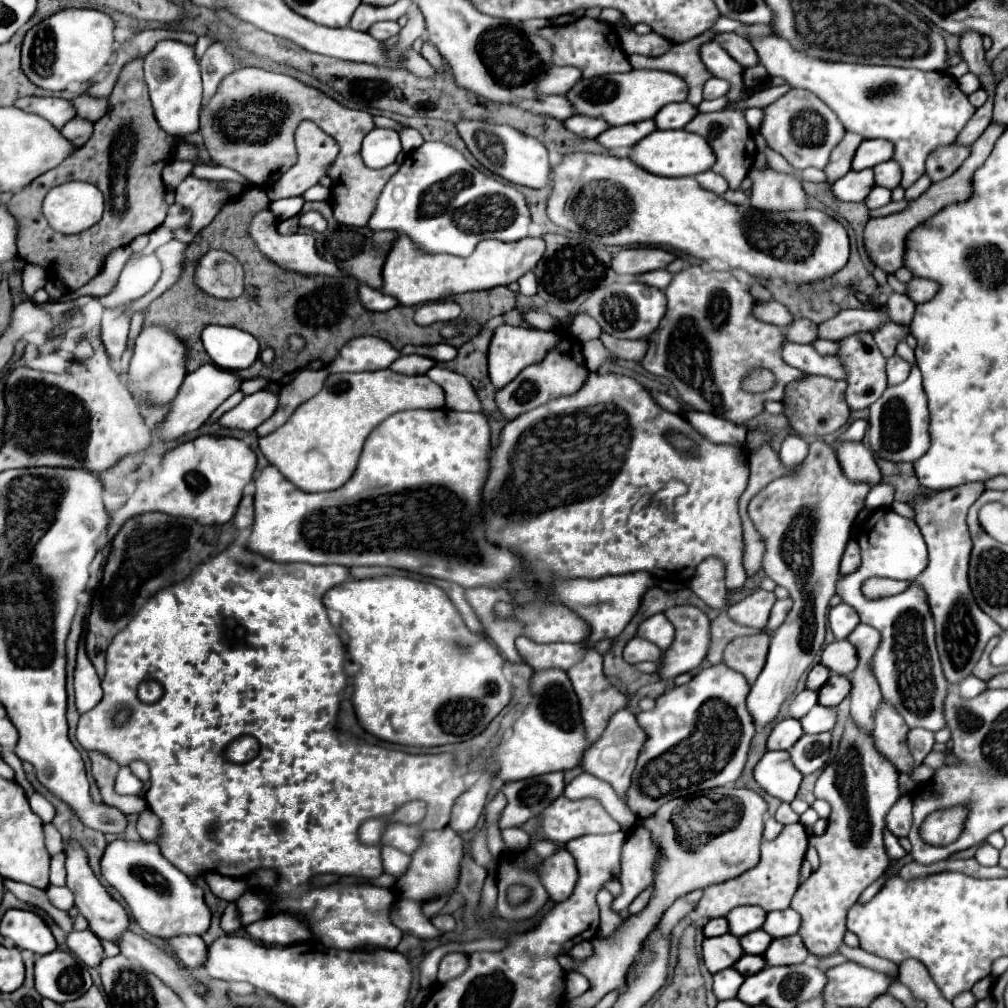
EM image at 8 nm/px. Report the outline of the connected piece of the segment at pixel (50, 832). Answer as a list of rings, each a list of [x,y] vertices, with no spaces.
[[[43,824],[43,832],[45,832],[45,846],[47,846],[47,852],[53,856],[53,854],[59,854],[63,850],[63,836],[57,832],[57,828],[53,824]]]

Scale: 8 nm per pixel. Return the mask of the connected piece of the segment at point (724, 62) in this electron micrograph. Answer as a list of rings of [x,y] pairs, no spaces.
[[[709,42],[701,48],[701,60],[705,64],[705,68],[715,76],[715,78],[723,78],[731,84],[729,92],[725,94],[725,98],[729,102],[737,102],[747,98],[745,96],[745,86],[743,86],[743,68],[721,48],[719,42]]]

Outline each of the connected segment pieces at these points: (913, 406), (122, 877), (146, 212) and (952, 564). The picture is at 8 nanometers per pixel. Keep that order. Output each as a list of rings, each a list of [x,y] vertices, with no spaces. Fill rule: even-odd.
[[[905,340],[900,341],[896,354],[911,364],[911,374],[905,382],[887,388],[887,392],[871,406],[869,416],[869,444],[877,458],[891,460],[891,462],[915,462],[929,450],[929,410],[927,410],[927,398],[921,386],[921,370],[915,362],[914,350]]]
[[[113,840],[101,860],[101,874],[125,898],[133,918],[151,936],[201,936],[211,926],[211,910],[203,900],[203,890],[193,884],[179,868],[169,864],[169,860],[161,856],[157,844]]]
[[[133,60],[123,68],[109,102],[111,108],[99,122],[95,122],[95,132],[89,142],[69,156],[65,164],[53,168],[45,176],[39,176],[33,180],[33,184],[13,194],[7,204],[21,224],[17,240],[19,258],[27,264],[43,266],[47,276],[63,282],[69,292],[75,292],[87,284],[103,268],[109,252],[131,244],[131,240],[135,240],[139,234],[153,232],[163,224],[167,214],[161,170],[169,162],[169,144],[173,144],[177,138],[163,132],[153,116],[147,84],[143,80],[143,60]],[[69,180],[91,182],[105,194],[103,218],[93,228],[77,236],[53,232],[41,212],[41,200],[49,188]]]
[[[969,482],[957,488],[933,492],[927,496],[917,496],[913,500],[913,512],[915,512],[915,524],[919,526],[925,544],[929,548],[929,564],[927,568],[913,580],[887,580],[887,578],[873,578],[863,584],[863,592],[869,598],[883,598],[883,596],[893,596],[909,588],[909,584],[915,584],[925,590],[931,614],[935,620],[937,628],[937,652],[943,664],[943,672],[947,682],[957,684],[965,676],[971,674],[973,666],[981,658],[981,652],[989,638],[1001,634],[999,624],[985,616],[985,612],[977,606],[969,578],[967,578],[967,568],[969,568],[969,554],[971,554],[971,536],[967,528],[967,510],[969,506],[983,494],[985,484],[983,482]]]

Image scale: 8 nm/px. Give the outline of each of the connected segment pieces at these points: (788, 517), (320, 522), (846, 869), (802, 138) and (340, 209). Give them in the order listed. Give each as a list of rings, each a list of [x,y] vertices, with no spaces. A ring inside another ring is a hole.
[[[815,440],[809,446],[807,458],[793,474],[773,480],[749,504],[749,518],[765,542],[763,572],[775,584],[787,588],[793,598],[789,616],[771,636],[767,664],[747,696],[747,708],[757,726],[775,720],[787,696],[795,690],[797,680],[823,646],[825,618],[829,600],[835,594],[841,554],[869,490],[867,484],[845,480],[833,448],[827,442]]]
[[[447,408],[397,412],[373,428],[365,440],[353,478],[337,490],[307,494],[295,488],[275,466],[267,466],[255,478],[255,524],[247,546],[275,562],[341,564],[349,568],[393,566],[421,576],[449,580],[463,588],[505,586],[515,592],[519,604],[525,604],[533,598],[533,588],[521,580],[523,562],[513,552],[491,546],[485,540],[479,516],[489,448],[489,422],[481,412],[455,412]]]
[[[849,718],[833,764],[825,766],[815,784],[815,798],[823,798],[831,804],[829,826],[825,834],[811,836],[811,844],[817,848],[821,864],[807,882],[797,888],[791,900],[791,908],[801,916],[799,936],[815,956],[827,956],[839,950],[843,934],[847,932],[845,922],[849,908],[889,866],[889,856],[883,846],[885,814],[901,792],[897,788],[895,766],[873,746],[873,734],[861,730],[853,718]]]
[[[791,88],[779,100],[763,108],[763,122],[759,132],[767,140],[767,144],[775,152],[779,152],[795,170],[803,170],[809,166],[825,168],[831,150],[845,136],[845,128],[837,120],[835,112],[815,94],[797,88]]]
[[[239,68],[231,74],[227,74],[221,80],[217,92],[209,100],[203,100],[199,118],[201,118],[203,144],[209,152],[209,156],[213,160],[225,164],[227,168],[237,170],[239,174],[243,174],[247,180],[251,180],[257,186],[275,184],[279,180],[279,176],[285,174],[295,164],[295,144],[293,144],[295,128],[299,126],[301,120],[315,122],[325,134],[329,134],[339,144],[339,154],[337,154],[335,162],[331,164],[329,174],[331,174],[331,182],[333,182],[333,188],[331,188],[333,216],[337,222],[343,222],[343,224],[365,226],[375,208],[379,194],[391,176],[399,169],[398,164],[397,167],[396,165],[389,165],[378,170],[369,169],[363,164],[360,155],[361,140],[369,130],[375,128],[373,116],[369,112],[349,110],[349,108],[341,106],[339,102],[335,102],[333,98],[325,96],[323,92],[309,88],[309,86],[301,84],[299,80],[285,76],[285,74],[275,74],[275,72],[267,72],[261,68]]]

